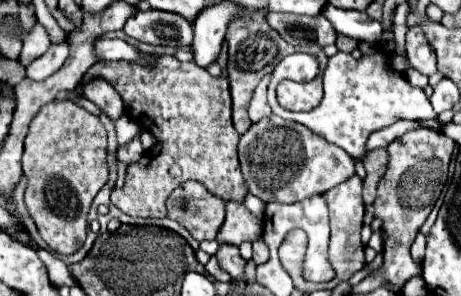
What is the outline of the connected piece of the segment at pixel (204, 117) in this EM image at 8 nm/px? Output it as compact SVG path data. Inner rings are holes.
M163 55L153 67L127 61L95 63L83 77L77 91L93 77L105 77L121 95L125 113L155 135L157 143L137 163L129 165L127 179L121 189L111 193L111 203L131 217L165 217L165 201L183 181L199 181L215 197L223 201L243 203L247 185L243 181L237 141L239 133L231 123L231 91L227 77L211 77L193 61L181 63Z

